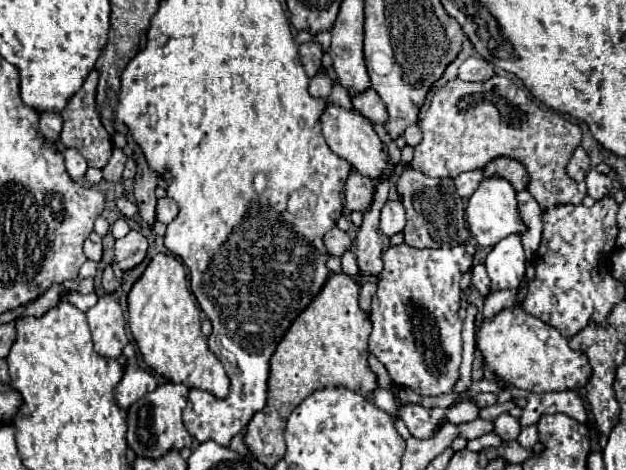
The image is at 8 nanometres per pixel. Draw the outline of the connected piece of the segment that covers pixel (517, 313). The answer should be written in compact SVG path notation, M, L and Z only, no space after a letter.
M521 306L505 308L491 322L481 324L477 346L493 374L527 392L577 390L583 388L591 378L587 356L579 350L573 350L569 340L561 336L553 326L533 316L525 316Z

